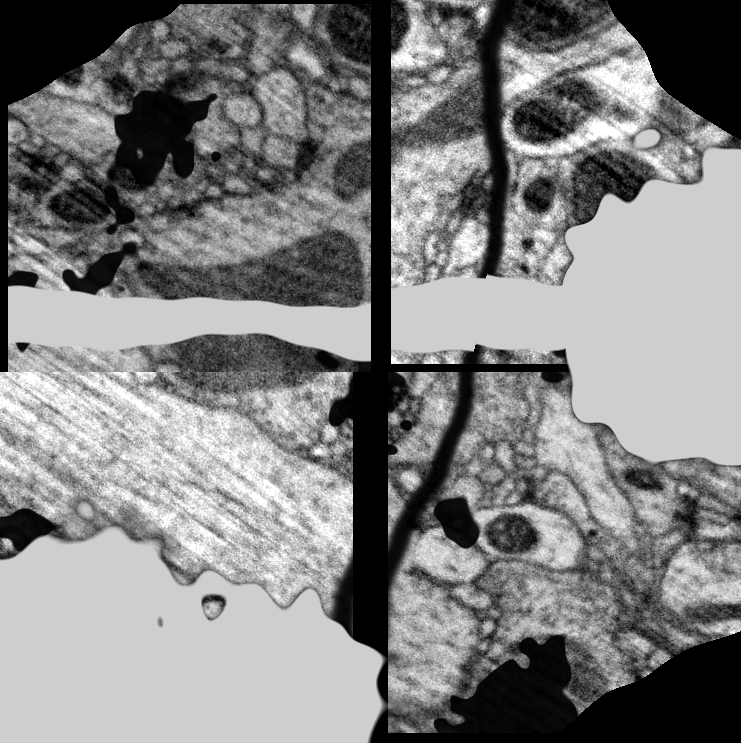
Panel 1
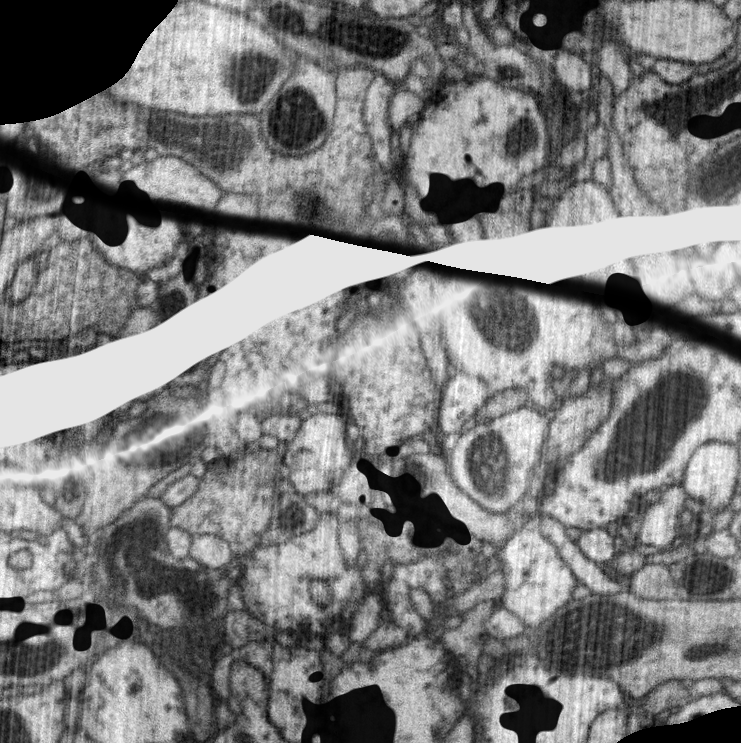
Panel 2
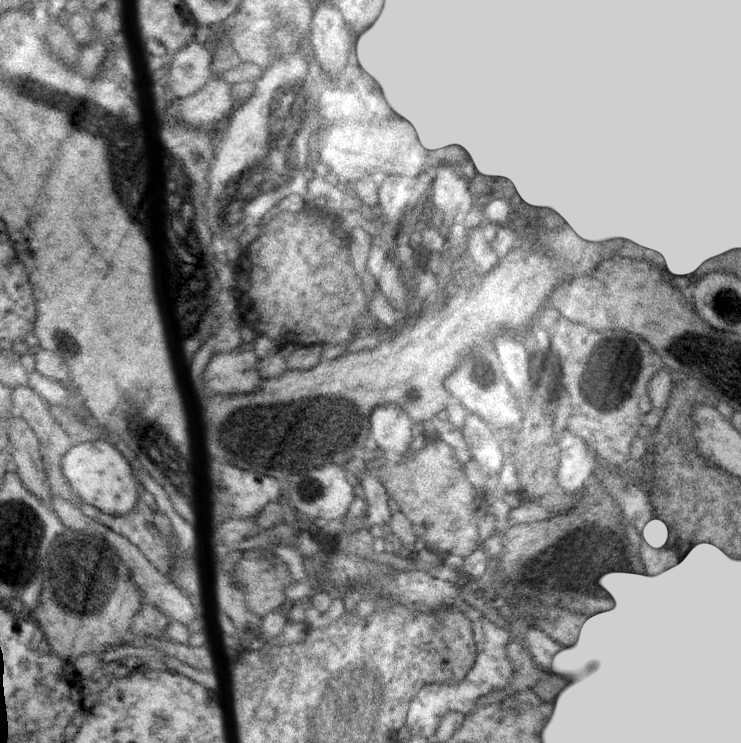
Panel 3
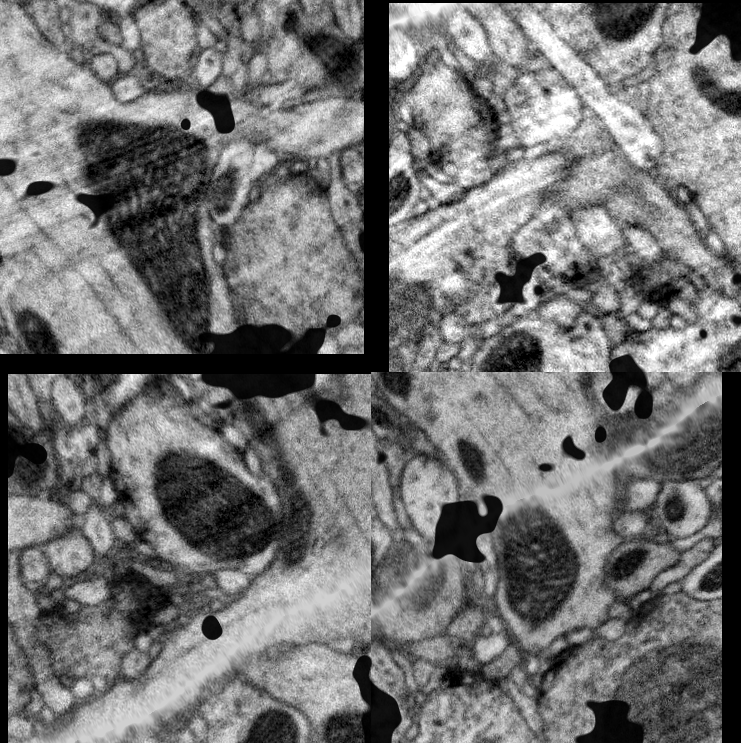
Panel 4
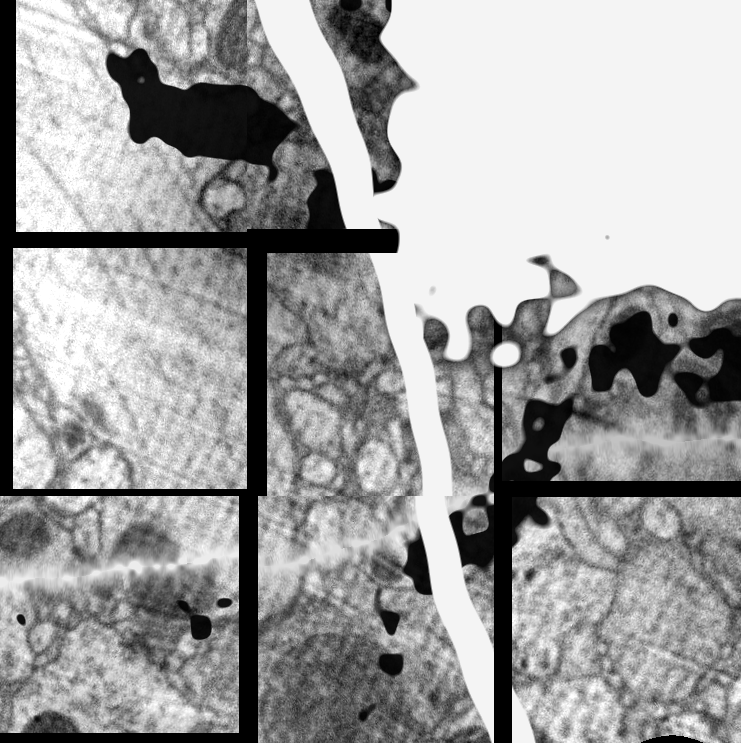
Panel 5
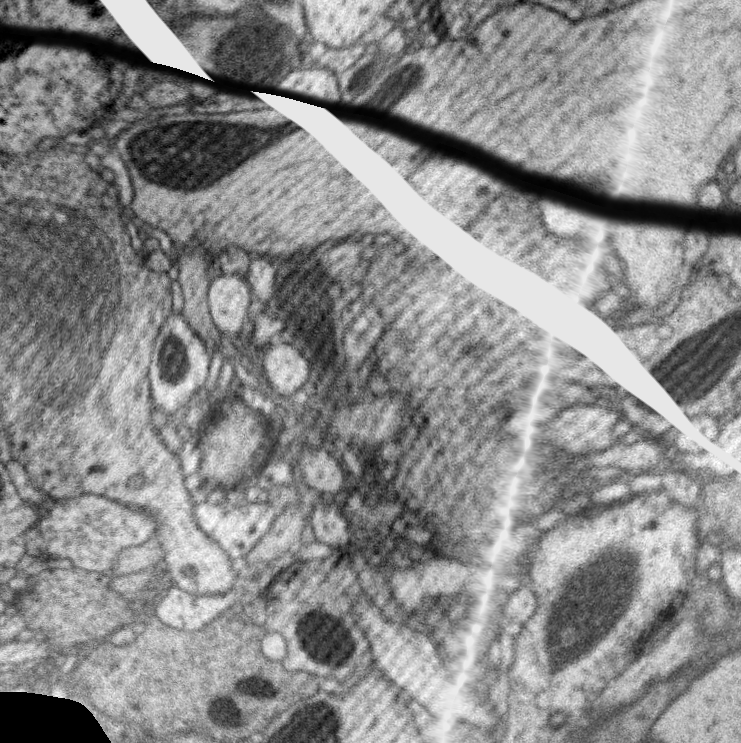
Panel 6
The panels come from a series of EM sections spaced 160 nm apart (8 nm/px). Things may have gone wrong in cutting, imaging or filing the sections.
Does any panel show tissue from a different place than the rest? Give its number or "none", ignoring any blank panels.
2

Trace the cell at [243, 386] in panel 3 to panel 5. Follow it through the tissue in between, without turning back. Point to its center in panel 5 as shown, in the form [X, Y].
[312, 421]

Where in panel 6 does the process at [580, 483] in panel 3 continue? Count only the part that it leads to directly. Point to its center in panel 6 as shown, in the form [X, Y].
[239, 531]

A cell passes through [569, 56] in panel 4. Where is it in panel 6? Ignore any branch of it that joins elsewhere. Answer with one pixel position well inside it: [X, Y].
[181, 610]

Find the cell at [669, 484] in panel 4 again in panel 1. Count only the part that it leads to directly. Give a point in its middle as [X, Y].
[448, 556]

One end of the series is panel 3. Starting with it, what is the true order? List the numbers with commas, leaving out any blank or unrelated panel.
3, 4, 6, 5, 1

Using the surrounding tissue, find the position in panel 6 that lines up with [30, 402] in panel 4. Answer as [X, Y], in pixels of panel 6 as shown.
[727, 400]

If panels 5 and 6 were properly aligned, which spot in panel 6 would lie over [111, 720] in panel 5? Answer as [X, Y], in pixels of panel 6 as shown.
[21, 94]

